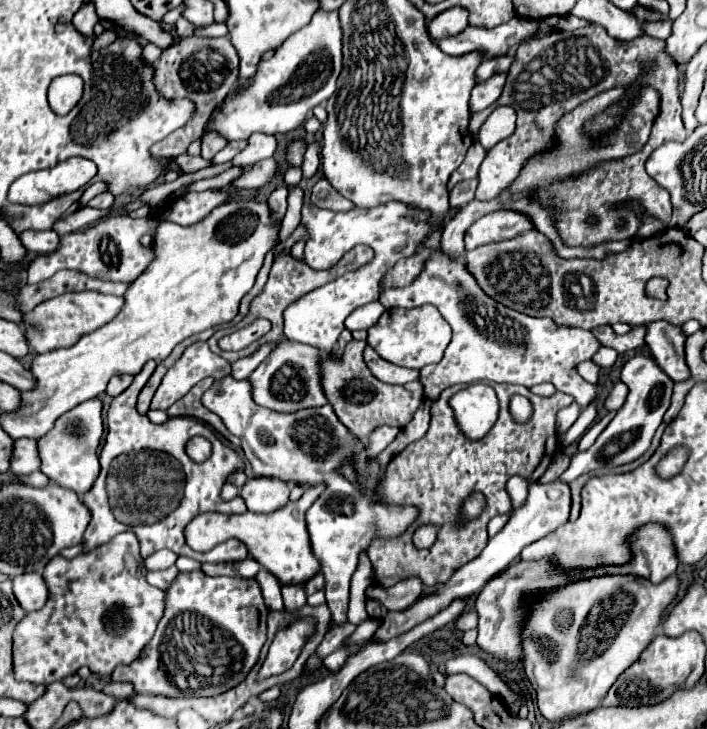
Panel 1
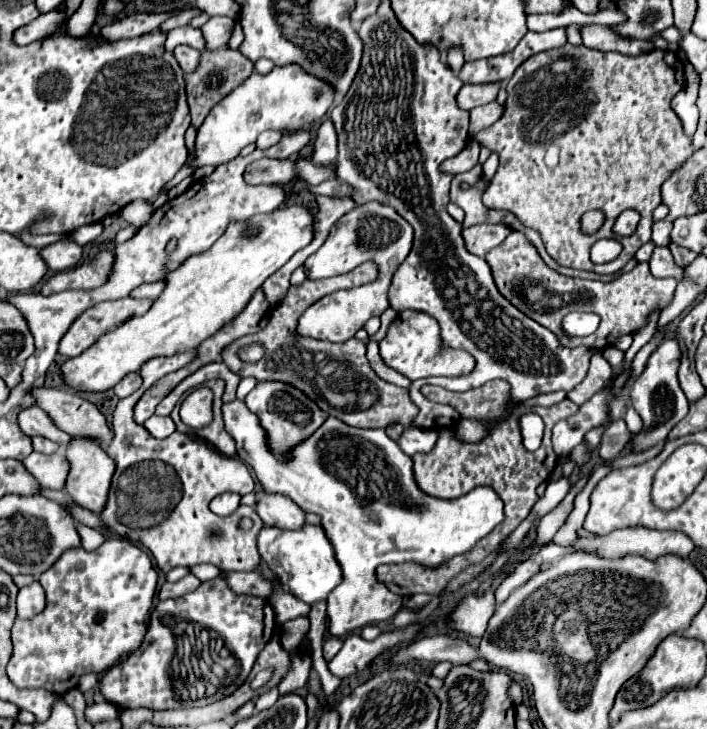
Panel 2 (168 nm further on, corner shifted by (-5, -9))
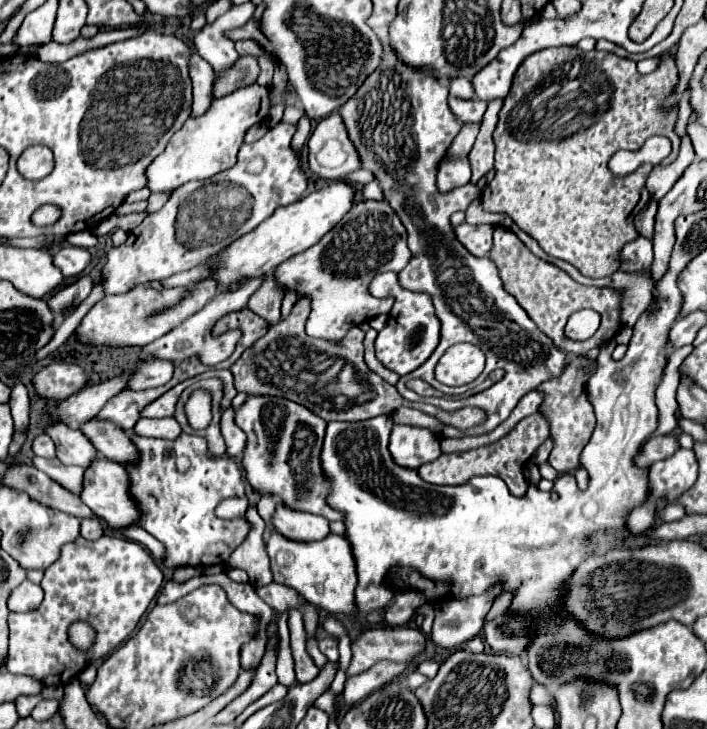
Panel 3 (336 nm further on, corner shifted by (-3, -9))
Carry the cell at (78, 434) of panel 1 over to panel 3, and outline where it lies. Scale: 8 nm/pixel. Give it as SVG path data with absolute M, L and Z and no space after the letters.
M103 457L93 459L91 465L85 469L83 489L81 489L79 497L99 519L103 519L113 529L135 523L135 517L139 515L137 505L129 497L129 477L125 475L123 465L117 463L117 461L109 461L109 459L103 459Z

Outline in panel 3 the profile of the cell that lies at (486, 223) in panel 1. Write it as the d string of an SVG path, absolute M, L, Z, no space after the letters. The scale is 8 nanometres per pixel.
M461 223L455 227L457 239L463 243L463 247L473 253L475 257L485 257L491 251L491 239L493 239L493 227L491 225L469 225Z

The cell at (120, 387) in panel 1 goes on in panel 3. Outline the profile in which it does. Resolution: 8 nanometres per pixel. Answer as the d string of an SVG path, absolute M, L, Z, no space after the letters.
M149 361L149 363L139 363L133 367L131 377L129 377L129 389L131 391L141 391L149 387L159 387L167 383L173 375L175 365L169 361Z

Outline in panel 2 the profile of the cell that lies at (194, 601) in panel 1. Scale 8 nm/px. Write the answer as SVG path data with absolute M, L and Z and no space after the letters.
M221 577L201 583L195 591L179 597L159 601L149 617L147 639L143 639L143 647L131 653L127 659L107 669L99 681L101 695L117 705L119 709L185 709L185 707L203 707L213 701L219 701L231 695L237 687L243 685L251 667L263 649L263 645L271 639L275 627L275 613L269 601L253 597L253 595L237 595L233 593Z

